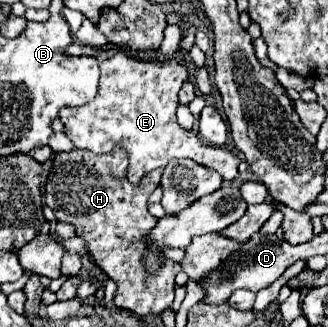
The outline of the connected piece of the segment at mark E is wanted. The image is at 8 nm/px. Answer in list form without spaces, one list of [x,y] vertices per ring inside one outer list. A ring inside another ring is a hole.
[[[80,43],[68,45],[64,53],[92,55],[100,63],[100,85],[94,101],[82,107],[62,107],[62,111],[58,111],[58,119],[64,123],[64,133],[74,147],[92,153],[108,153],[116,145],[122,145],[130,157],[130,183],[138,183],[152,169],[166,167],[170,159],[192,159],[212,171],[218,171],[226,181],[238,177],[240,159],[234,153],[224,147],[204,145],[196,133],[186,131],[176,123],[178,91],[188,79],[186,61],[178,57],[146,61],[116,47],[94,49]]]

